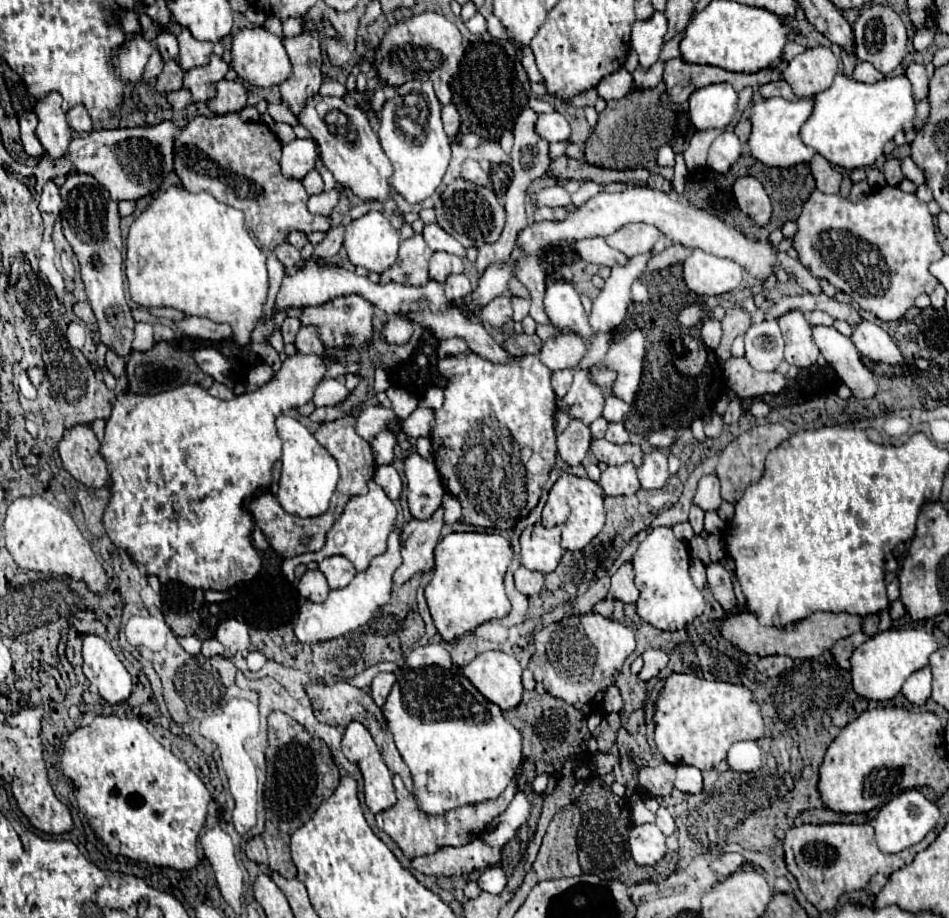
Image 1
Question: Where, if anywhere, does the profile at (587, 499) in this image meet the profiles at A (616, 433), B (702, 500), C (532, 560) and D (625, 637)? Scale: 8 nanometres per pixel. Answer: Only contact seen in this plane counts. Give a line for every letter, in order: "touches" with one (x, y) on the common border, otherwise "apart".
A: apart
B: apart
C: touches (560, 533)
D: apart

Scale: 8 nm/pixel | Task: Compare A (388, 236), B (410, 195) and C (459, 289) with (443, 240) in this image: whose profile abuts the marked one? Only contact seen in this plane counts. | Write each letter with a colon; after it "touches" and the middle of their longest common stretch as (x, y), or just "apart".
A: apart
B: apart
C: apart

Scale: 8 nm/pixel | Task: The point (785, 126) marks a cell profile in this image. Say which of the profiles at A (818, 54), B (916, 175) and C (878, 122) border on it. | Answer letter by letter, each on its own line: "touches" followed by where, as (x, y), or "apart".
A: touches (805, 97)
B: apart
C: touches (803, 125)

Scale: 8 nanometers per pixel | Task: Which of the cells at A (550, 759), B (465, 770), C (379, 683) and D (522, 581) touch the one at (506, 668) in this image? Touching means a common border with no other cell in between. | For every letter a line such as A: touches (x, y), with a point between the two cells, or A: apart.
A: touches (515, 705)
B: touches (479, 691)
C: apart
D: apart

